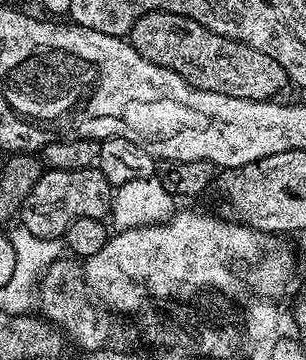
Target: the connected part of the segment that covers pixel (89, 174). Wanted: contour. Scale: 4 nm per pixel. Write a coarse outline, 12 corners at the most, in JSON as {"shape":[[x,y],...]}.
{"shape":[[101,169],[42,171],[20,227],[55,240],[79,218],[105,220]]}

